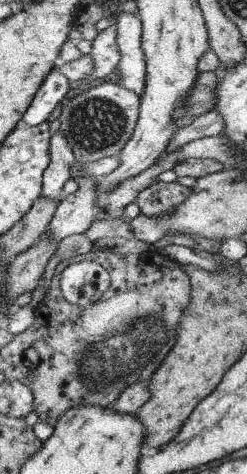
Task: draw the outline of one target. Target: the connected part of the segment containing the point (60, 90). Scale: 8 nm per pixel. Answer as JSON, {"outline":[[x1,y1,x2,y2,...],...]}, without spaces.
{"outline":[[54,64,33,94,21,123,34,126,46,121,54,106,64,101,71,93,68,83,69,80,60,72,59,65]]}

